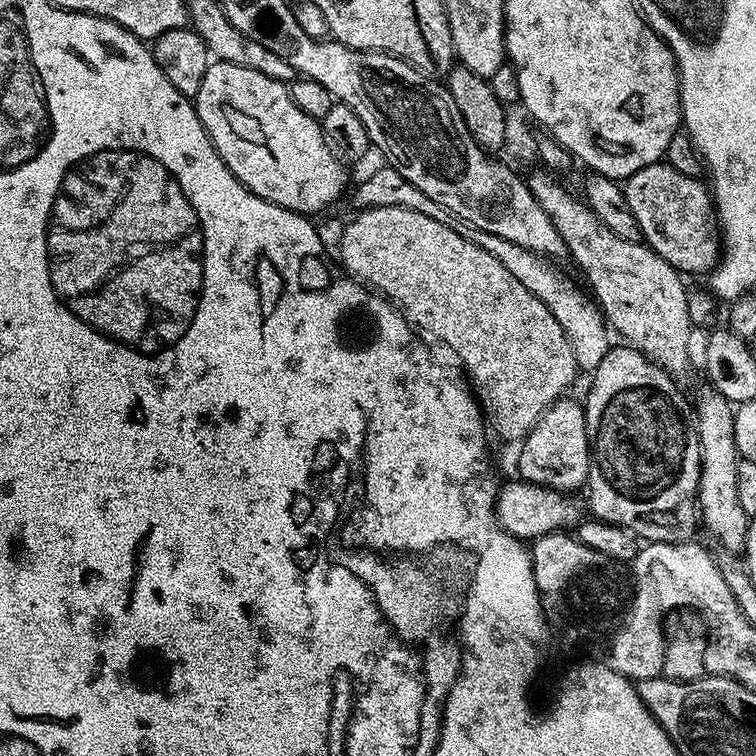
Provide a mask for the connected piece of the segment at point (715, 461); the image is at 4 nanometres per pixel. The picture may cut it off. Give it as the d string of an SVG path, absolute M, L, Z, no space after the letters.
M704 386L700 397L694 400L694 427L700 439L700 491L698 493L698 516L708 527L712 536L720 539L725 553L740 554L744 550L744 536L748 533L750 516L742 510L738 500L738 470L741 457L737 455L734 442L734 405L710 386Z

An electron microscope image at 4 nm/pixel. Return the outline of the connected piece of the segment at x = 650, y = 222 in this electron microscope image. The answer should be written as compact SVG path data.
M661 162L646 166L628 177L623 181L622 191L630 214L634 214L634 219L638 222L643 243L654 249L662 258L666 258L670 266L677 268L681 274L689 274L688 272L708 274L720 263L722 233L720 225L716 222L716 209L709 185L703 179L688 177L679 173L667 162Z

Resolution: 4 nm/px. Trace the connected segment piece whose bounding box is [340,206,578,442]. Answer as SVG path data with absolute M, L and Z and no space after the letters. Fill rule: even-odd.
M398 206L365 208L355 214L357 216L345 226L344 233L340 236L340 260L344 263L343 271L379 292L381 296L391 300L403 312L413 329L419 330L421 333L423 333L422 331L429 332L434 339L441 340L464 363L465 370L463 369L463 371L474 389L474 395L491 431L495 435L497 432L504 440L523 441L529 430L538 422L538 418L542 418L545 410L552 407L567 393L564 391L575 382L576 376L578 377L576 355L562 326L558 326L558 318L554 318L554 314L550 314L550 310L546 310L542 301L534 294L530 294L530 290L526 290L526 286L522 286L522 282L518 282L518 278L514 278L514 274L510 274L510 270L506 270L506 266L502 266L502 262L498 262L498 258L494 258L494 254L490 254L490 250L482 250L482 246L462 238L462 234L455 232L448 223L438 222L434 218L426 218L426 214L418 214L418 210L406 210Z

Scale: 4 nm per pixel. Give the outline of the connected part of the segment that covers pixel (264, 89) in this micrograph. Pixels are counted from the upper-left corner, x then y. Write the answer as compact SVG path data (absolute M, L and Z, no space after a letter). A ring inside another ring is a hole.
M216 60L209 63L194 103L202 126L228 169L258 198L291 212L313 214L330 207L343 194L348 176L340 165L341 157L328 145L321 121L294 106L294 98L285 81L266 78L266 74L258 74L258 70L234 66L234 62Z

